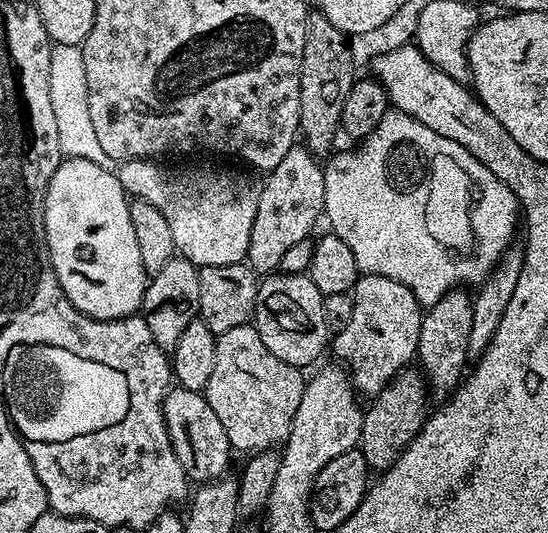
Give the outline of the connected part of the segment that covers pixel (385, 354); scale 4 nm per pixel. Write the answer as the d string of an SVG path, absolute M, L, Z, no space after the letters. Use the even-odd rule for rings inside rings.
M361 274L351 296L354 312L350 324L334 335L330 350L341 358L339 361L346 367L357 391L361 395L375 396L390 384L394 375L413 365L417 357L422 307L406 284L390 280L390 276Z

